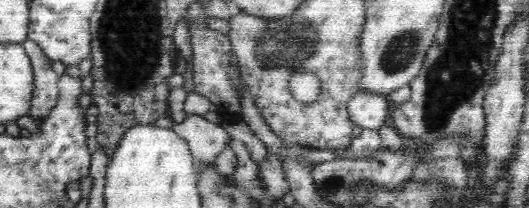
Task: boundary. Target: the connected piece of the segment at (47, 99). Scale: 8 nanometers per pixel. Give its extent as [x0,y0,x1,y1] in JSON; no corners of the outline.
[22,38,59,122]

